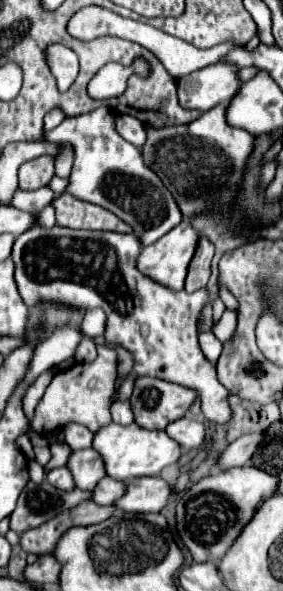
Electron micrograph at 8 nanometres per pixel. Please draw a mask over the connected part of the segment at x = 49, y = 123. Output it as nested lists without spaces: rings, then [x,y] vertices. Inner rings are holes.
[[[52,108],[52,110],[44,116],[44,128],[46,128],[46,130],[56,128],[64,118],[66,118],[66,116],[64,116],[64,112],[62,112],[60,108]]]

